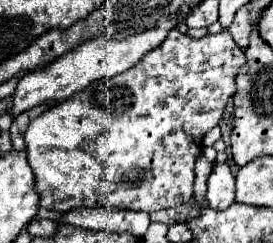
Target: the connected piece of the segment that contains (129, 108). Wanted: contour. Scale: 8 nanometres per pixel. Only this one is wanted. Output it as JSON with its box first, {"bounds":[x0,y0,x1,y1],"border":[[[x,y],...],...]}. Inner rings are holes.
{"bounds":[24,29,244,213],"border":[[[172,29],[138,65],[108,79],[104,85],[92,83],[82,93],[46,109],[30,121],[24,133],[40,205],[64,213],[78,207],[120,207],[152,213],[188,203],[194,197],[194,163],[202,155],[202,137],[218,125],[226,101],[236,91],[234,75],[244,61],[244,51],[228,31],[190,39]]]}

